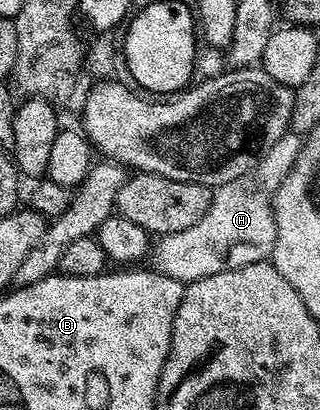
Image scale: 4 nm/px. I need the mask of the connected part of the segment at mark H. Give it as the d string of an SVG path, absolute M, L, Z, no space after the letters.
M297 136L281 137L276 147L272 147L272 151L260 159L251 173L240 175L240 179L232 179L232 183L217 186L200 223L192 223L192 227L184 231L161 234L153 242L153 268L172 279L189 283L208 275L220 275L220 271L267 260L273 254L276 243L274 196L280 183L284 183L294 169L299 148Z

